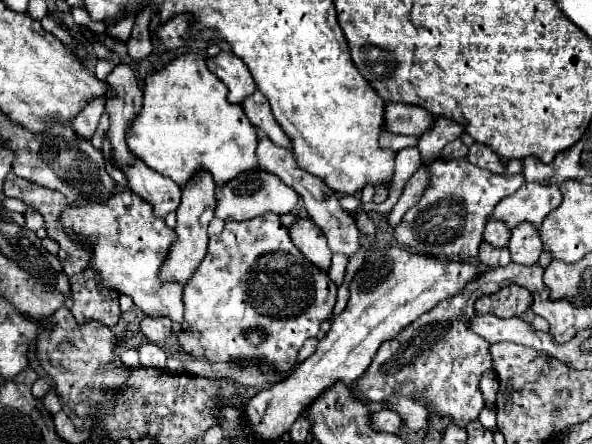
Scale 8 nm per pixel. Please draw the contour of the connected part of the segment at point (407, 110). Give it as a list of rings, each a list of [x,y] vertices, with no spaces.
[[[388,102],[384,108],[384,130],[392,134],[420,136],[432,126],[432,114],[414,104]]]

